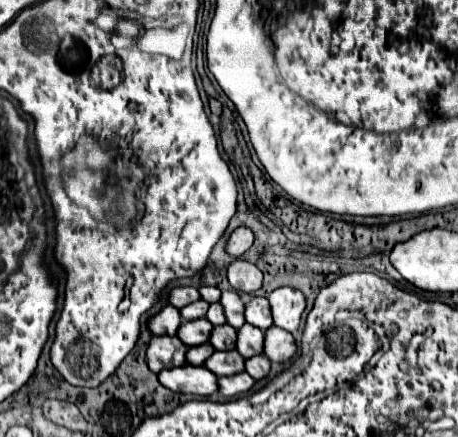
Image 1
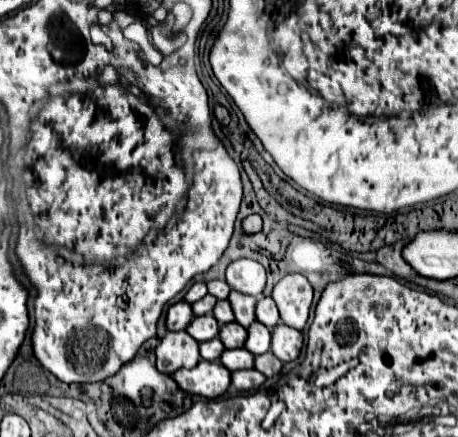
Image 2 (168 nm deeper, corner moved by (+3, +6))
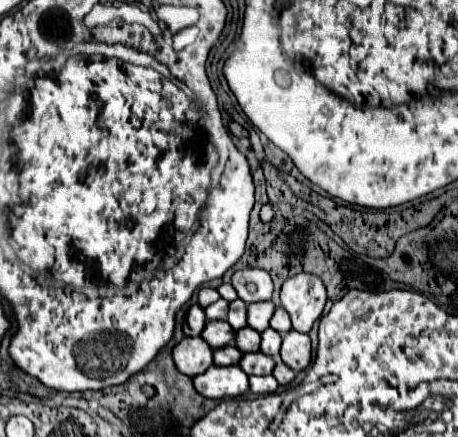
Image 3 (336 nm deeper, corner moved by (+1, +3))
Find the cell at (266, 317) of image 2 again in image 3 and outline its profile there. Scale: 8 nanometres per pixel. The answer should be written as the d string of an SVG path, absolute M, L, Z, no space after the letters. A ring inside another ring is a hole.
M278 307L278 309L276 309L276 313L274 313L274 317L272 317L270 327L272 327L272 329L276 329L280 335L286 335L286 333L292 329L290 317L288 317L288 313L286 313L282 307Z

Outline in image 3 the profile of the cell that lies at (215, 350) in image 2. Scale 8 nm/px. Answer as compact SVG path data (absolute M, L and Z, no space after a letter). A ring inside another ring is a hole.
M228 345L214 351L214 365L238 365L242 351L236 345Z

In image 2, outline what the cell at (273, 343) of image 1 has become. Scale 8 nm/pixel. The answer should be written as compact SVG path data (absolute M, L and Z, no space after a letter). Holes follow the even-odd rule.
M280 322L272 330L272 346L270 346L270 350L282 362L292 362L292 360L296 360L300 356L302 340L304 340L302 332L298 332L296 328L290 328L290 326Z

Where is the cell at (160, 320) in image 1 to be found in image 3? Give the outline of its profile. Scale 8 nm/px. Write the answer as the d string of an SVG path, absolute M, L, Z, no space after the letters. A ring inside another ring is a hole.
M192 305L188 315L186 315L186 323L184 323L184 335L188 337L198 337L202 333L202 329L206 327L206 315L204 309L200 305Z

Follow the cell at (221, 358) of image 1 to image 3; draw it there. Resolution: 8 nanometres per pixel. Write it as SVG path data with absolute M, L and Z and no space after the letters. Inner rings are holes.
M246 353L240 361L240 367L248 375L270 375L276 367L276 361L270 355L264 353Z

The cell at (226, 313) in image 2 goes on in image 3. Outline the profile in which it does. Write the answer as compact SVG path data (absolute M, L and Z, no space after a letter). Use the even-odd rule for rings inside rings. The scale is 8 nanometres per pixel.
M236 299L236 301L230 303L228 323L232 325L234 331L238 331L238 329L242 329L242 327L248 325L248 321L246 321L246 307L248 307L248 305L246 305L242 299Z

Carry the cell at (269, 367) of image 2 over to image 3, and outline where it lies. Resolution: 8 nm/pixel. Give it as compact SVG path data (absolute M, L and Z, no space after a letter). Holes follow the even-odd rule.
M278 363L276 365L276 371L272 375L278 379L280 385L290 385L294 381L294 377L296 377L296 373L290 367L286 367L284 363Z

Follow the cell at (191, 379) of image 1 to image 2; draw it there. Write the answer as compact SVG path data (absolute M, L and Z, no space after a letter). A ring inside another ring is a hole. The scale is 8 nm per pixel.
M200 360L200 364L196 364L194 368L180 368L170 376L184 392L202 398L218 398L230 386L230 370L222 368L218 360Z

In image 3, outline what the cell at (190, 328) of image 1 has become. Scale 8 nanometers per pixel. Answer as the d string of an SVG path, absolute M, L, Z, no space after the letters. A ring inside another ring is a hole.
M208 321L206 329L202 331L202 339L208 341L212 349L220 349L234 343L234 337L236 333L228 321Z

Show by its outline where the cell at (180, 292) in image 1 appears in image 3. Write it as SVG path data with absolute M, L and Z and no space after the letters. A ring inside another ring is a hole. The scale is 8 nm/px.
M200 289L200 293L198 293L198 303L200 303L200 307L208 307L208 305L212 305L212 303L216 303L220 299L220 293L216 291L216 289Z

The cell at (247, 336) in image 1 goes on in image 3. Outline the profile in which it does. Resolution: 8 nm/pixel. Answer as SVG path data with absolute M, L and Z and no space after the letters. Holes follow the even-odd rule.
M268 327L268 329L262 333L262 347L260 347L260 351L266 353L266 355L274 355L274 357L278 357L280 345L282 345L282 337L280 337L280 333L276 333L274 329Z

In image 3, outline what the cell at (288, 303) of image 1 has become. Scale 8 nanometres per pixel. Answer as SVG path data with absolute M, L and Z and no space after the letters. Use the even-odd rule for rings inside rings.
M298 273L284 281L280 291L282 307L292 319L292 327L300 333L308 333L314 321L322 315L326 305L326 287L320 277L312 273Z

